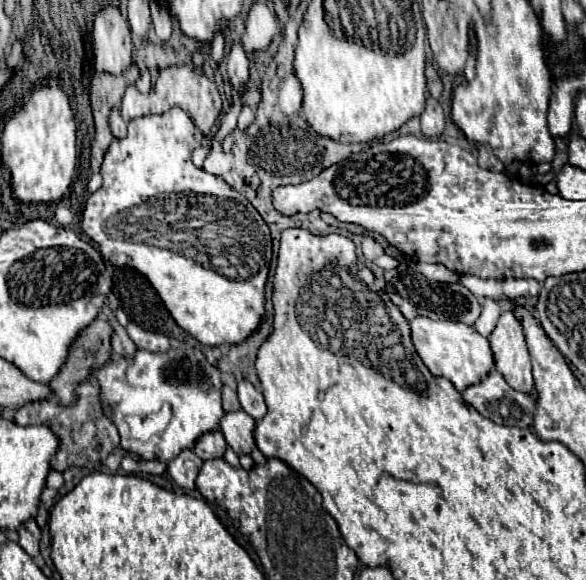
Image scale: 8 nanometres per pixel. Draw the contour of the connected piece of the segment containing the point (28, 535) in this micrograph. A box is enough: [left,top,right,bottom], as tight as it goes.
[18,519,40,557]

